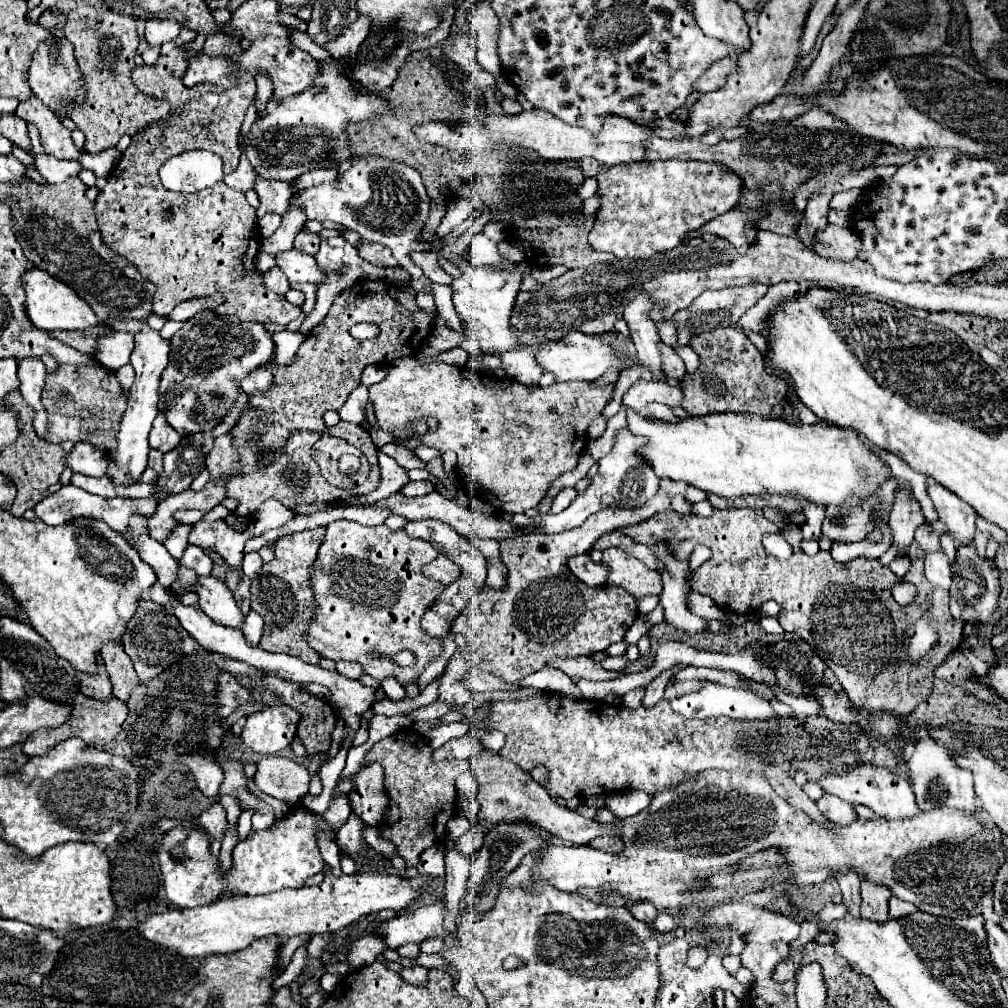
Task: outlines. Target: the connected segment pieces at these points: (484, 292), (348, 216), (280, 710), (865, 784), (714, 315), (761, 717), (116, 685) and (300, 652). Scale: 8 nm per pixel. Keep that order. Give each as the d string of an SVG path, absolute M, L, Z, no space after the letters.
M464 252L464 264L452 262L460 274L452 276L452 292L453 304L459 318L466 320L466 336L472 334L474 338L478 338L480 348L484 354L504 354L508 350L512 350L518 340L514 336L514 328L510 324L510 314L516 302L516 294L520 290L522 278L514 276L514 274L506 274L500 270L492 270L492 268L478 268L470 264L468 252Z
M350 156L348 172L332 182L304 190L298 196L298 202L310 220L334 222L358 232L368 242L380 242L388 246L398 264L404 266L412 278L422 276L422 270L412 264L408 254L410 244L416 240L428 218L430 198L420 174L414 168L400 162L388 162L386 158L378 156Z
M270 706L268 710L250 714L246 718L246 724L242 728L242 742L244 742L244 746L252 748L254 752L276 754L276 752L280 752L280 750L284 750L286 746L292 744L292 740L296 736L298 722L300 722L300 714L294 708L290 708L290 706Z
M862 762L848 774L828 774L828 776L820 778L818 784L824 788L824 792L834 794L850 804L864 804L864 806L872 808L878 816L884 816L884 818L898 820L898 818L914 816L920 812L920 808L916 806L910 782L906 778L898 776L896 772L890 772L888 768L874 766L872 762Z
M746 284L746 286L732 286L724 290L706 290L702 296L698 296L688 308L678 310L670 322L678 324L678 342L688 344L694 334L710 332L714 328L726 328L734 322L738 322L764 294L768 292L768 286L764 284Z
M702 680L702 688L698 692L690 692L684 694L682 698L674 698L670 700L672 710L680 712L686 718L712 718L712 716L726 716L732 720L752 720L752 722L776 722L780 720L780 716L772 710L772 706L758 698L756 694L742 690L742 688L730 688L724 684L716 684L716 682L708 682Z
M114 640L102 646L102 660L106 664L106 672L110 676L110 684L112 684L112 692L118 700L128 700L130 690L138 686L138 676L130 664L130 656L126 656L122 642Z
M324 528L302 530L276 542L276 558L264 564L252 578L252 610L264 618L260 648L298 656L306 664L318 664L320 656L306 644L310 618L314 616L314 594L310 588L310 566L316 560Z

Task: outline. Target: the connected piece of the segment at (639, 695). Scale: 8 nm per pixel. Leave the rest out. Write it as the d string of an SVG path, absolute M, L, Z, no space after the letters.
M632 690L632 692L628 692L622 700L622 704L626 706L626 708L640 708L642 706L642 698L644 698L644 692L642 690Z

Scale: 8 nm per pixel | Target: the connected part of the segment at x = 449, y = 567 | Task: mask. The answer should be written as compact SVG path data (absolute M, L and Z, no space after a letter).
M440 554L424 568L424 576L446 586L446 584L452 584L454 580L458 580L462 576L462 568L458 564L454 564L448 556Z

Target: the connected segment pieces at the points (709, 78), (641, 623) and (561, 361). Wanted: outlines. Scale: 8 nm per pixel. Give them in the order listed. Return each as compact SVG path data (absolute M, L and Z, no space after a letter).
M724 58L724 60L714 62L708 68L708 72L694 84L694 90L698 90L698 92L718 90L722 84L726 84L726 76L730 76L730 72L734 72L734 68L738 68L736 58Z
M640 614L640 616L636 618L636 622L628 628L628 632L626 632L626 642L628 642L628 644L636 644L652 626L654 626L654 624L648 622L648 620L644 620L644 616Z
M568 332L564 338L556 342L542 342L536 346L536 362L544 368L544 372L554 374L554 382L570 382L570 380L598 380L610 366L622 368L628 362L628 354L614 350L600 336L588 336L582 332Z

